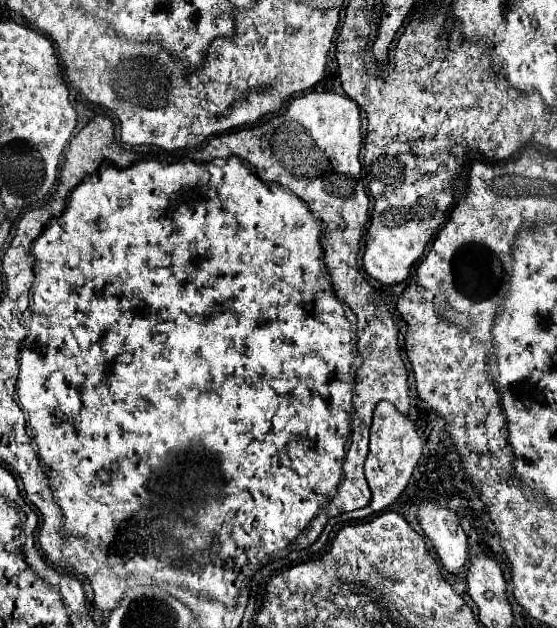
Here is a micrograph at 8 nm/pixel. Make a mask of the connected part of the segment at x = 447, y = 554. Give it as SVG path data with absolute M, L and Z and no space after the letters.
M426 501L418 507L416 519L424 535L432 541L432 547L438 553L442 565L450 573L458 573L468 559L468 543L456 513L448 507Z

